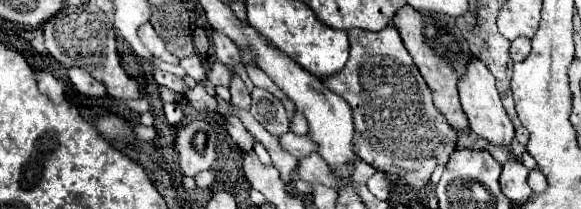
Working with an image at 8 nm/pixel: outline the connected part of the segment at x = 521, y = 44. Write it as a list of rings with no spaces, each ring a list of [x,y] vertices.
[[[518,37],[516,41],[512,41],[512,47],[510,47],[510,57],[512,61],[524,61],[530,53],[530,41],[526,37]]]

